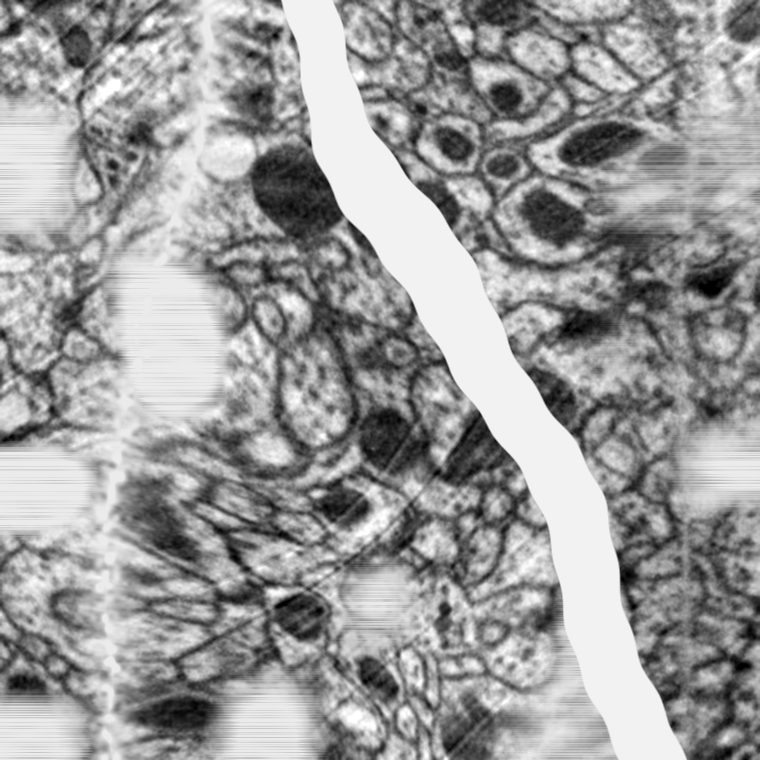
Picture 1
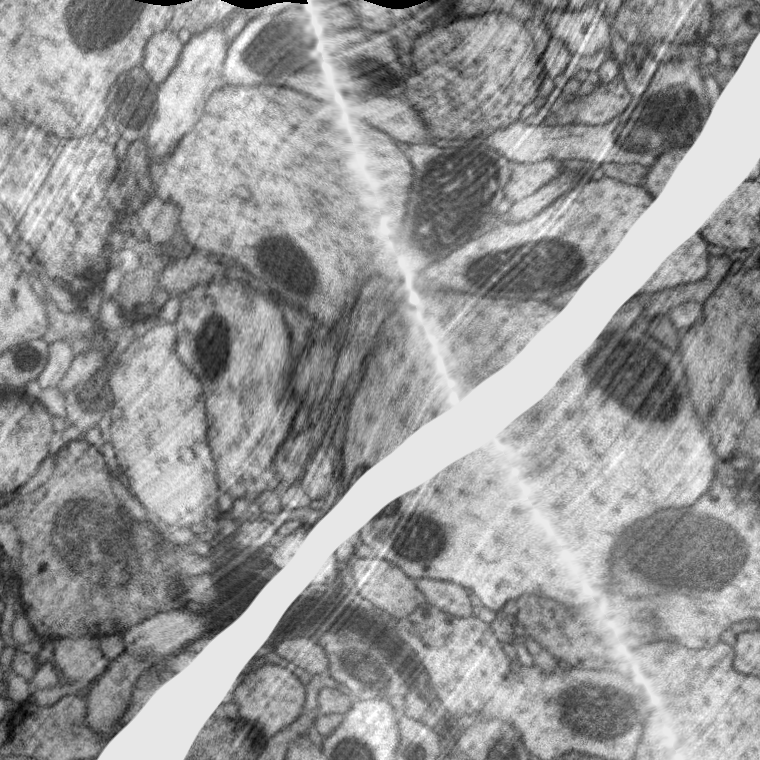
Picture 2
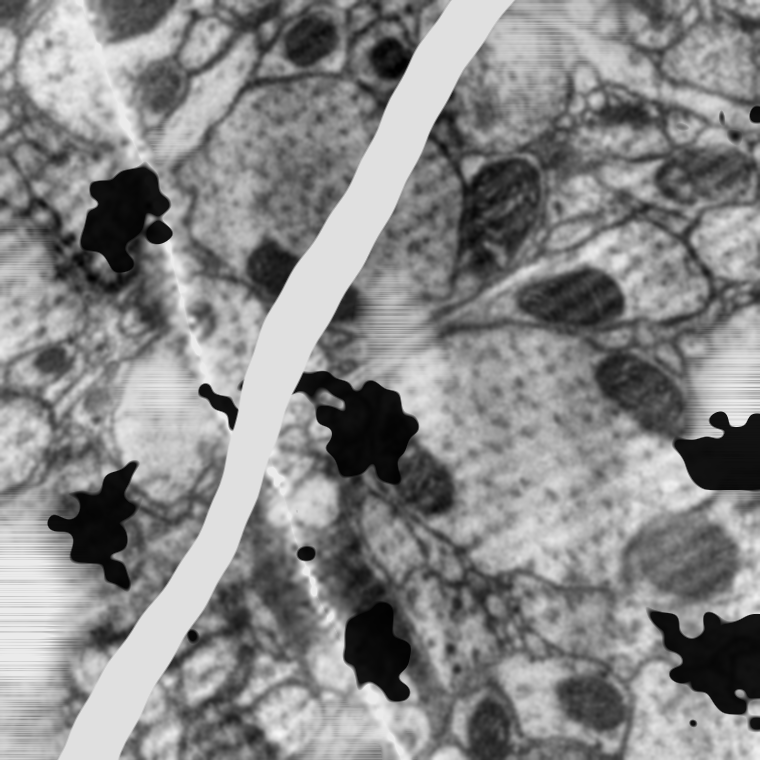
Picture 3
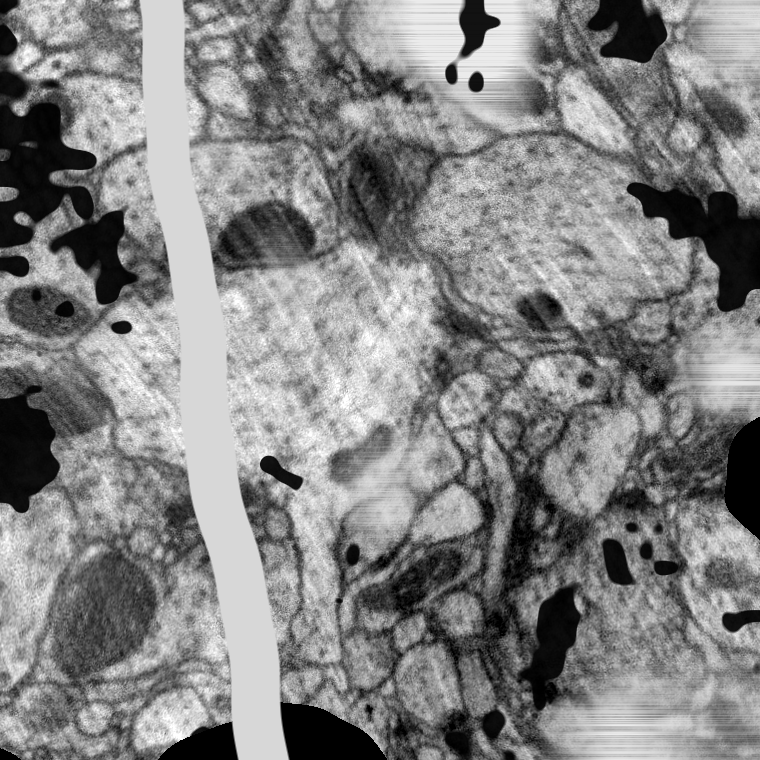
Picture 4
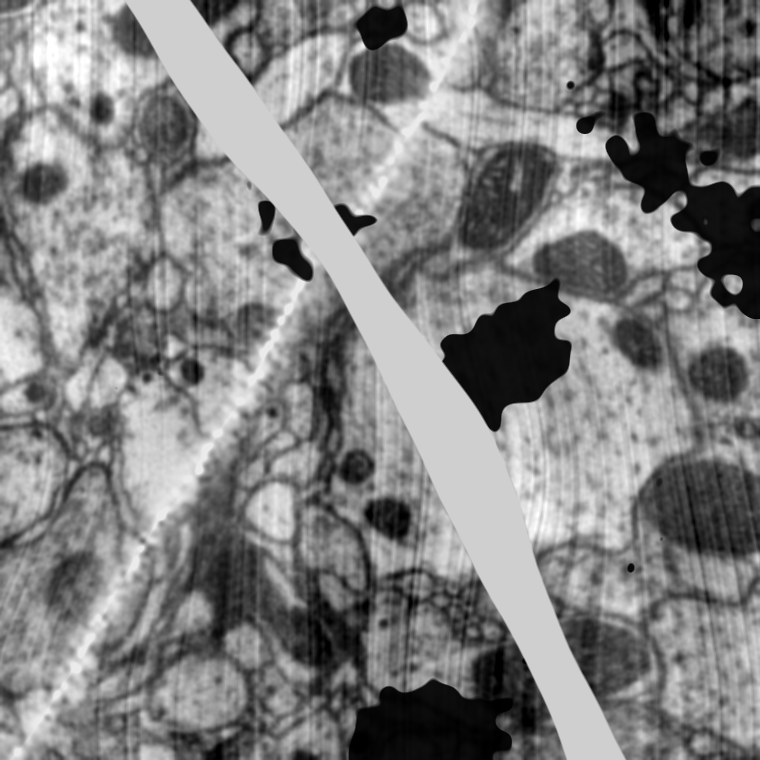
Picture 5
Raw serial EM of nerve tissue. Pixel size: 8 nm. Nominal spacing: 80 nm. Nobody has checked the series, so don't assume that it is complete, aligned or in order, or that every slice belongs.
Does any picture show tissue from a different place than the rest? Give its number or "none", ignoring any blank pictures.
1

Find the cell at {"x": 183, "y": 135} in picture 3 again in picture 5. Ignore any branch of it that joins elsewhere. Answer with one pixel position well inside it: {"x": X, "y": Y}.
{"x": 311, "y": 71}

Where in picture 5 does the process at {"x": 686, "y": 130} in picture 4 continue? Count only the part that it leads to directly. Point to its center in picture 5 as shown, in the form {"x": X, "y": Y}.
{"x": 248, "y": 51}

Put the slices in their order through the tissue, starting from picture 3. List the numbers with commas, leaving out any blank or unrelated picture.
3, 2, 5, 4

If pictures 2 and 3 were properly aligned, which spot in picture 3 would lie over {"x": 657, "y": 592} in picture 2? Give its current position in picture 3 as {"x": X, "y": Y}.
{"x": 657, "y": 601}

